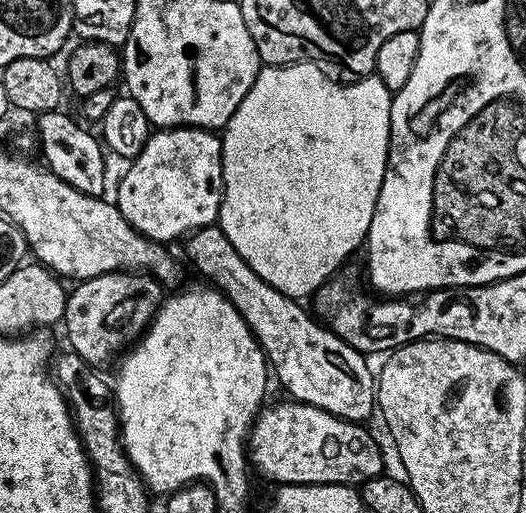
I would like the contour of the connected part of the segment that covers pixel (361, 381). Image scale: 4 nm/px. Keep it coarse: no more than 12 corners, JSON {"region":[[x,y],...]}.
{"region":[[218,226],[188,260],[242,314],[293,401],[377,411],[369,357],[274,290]]}

